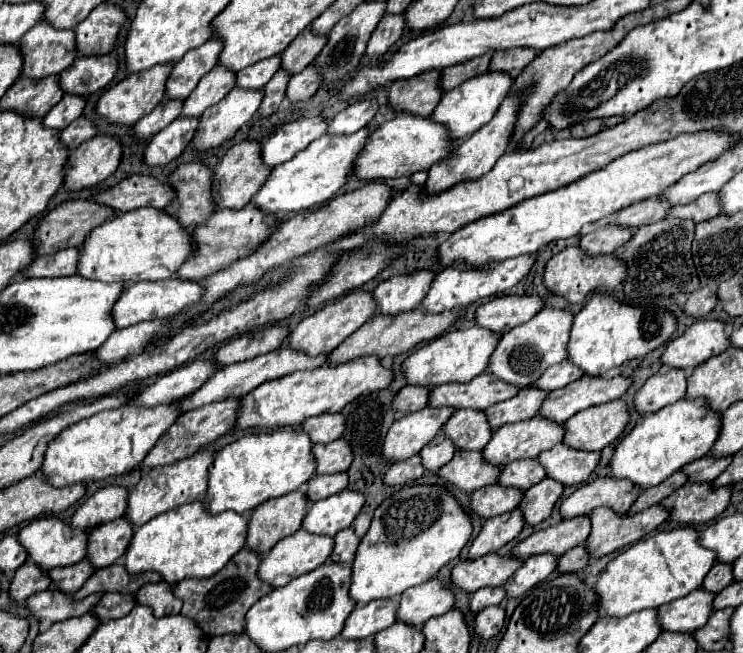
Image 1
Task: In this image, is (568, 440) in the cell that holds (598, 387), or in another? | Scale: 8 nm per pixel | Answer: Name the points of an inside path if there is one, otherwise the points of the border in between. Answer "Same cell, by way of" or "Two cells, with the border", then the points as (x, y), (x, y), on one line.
Two cells, with the border (562, 424), (569, 418), (572, 418), (577, 412), (582, 412), (587, 408), (591, 408), (591, 406), (598, 406), (599, 404), (622, 399)

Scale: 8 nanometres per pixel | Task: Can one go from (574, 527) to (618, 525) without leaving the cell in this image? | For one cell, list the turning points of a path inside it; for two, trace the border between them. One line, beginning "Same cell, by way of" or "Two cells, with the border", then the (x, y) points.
Two cells, with the border (584, 544), (585, 540), (588, 540), (591, 531), (591, 523), (588, 515)

